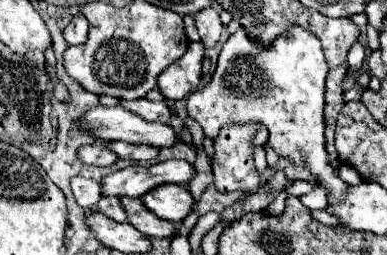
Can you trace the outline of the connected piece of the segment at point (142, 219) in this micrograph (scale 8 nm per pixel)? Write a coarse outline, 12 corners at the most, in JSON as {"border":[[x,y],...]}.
{"border":[[119,197],[127,221],[147,237],[169,237],[173,223],[141,199]]}

